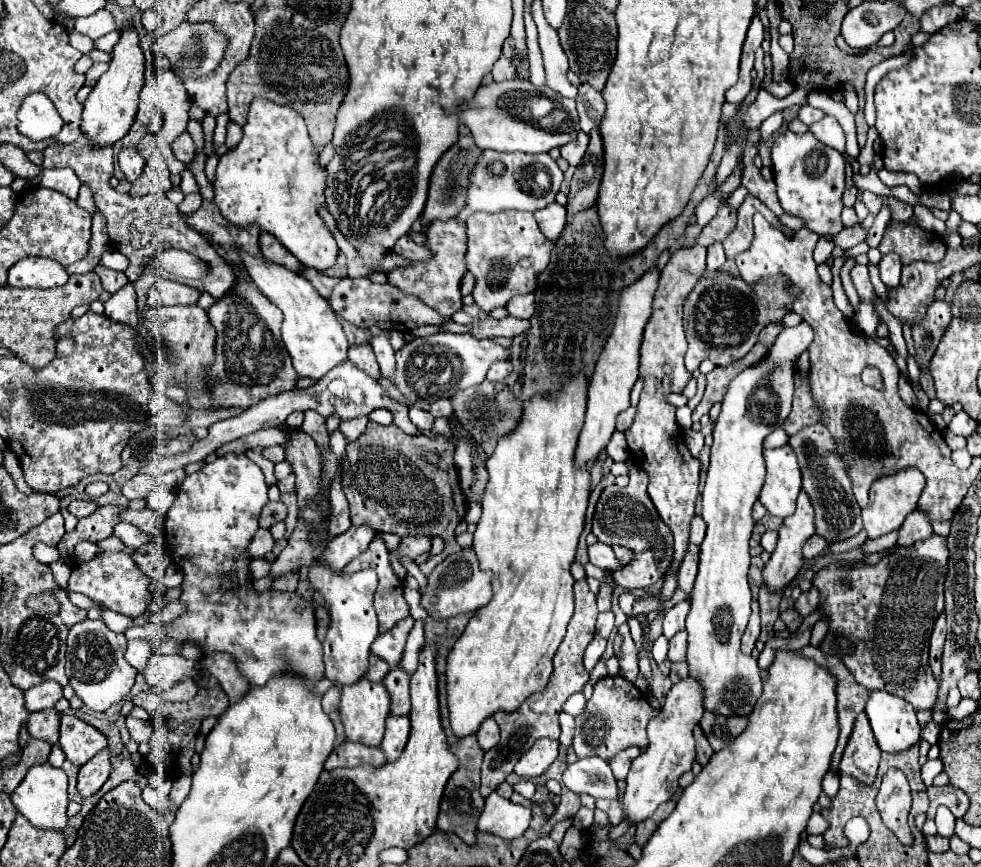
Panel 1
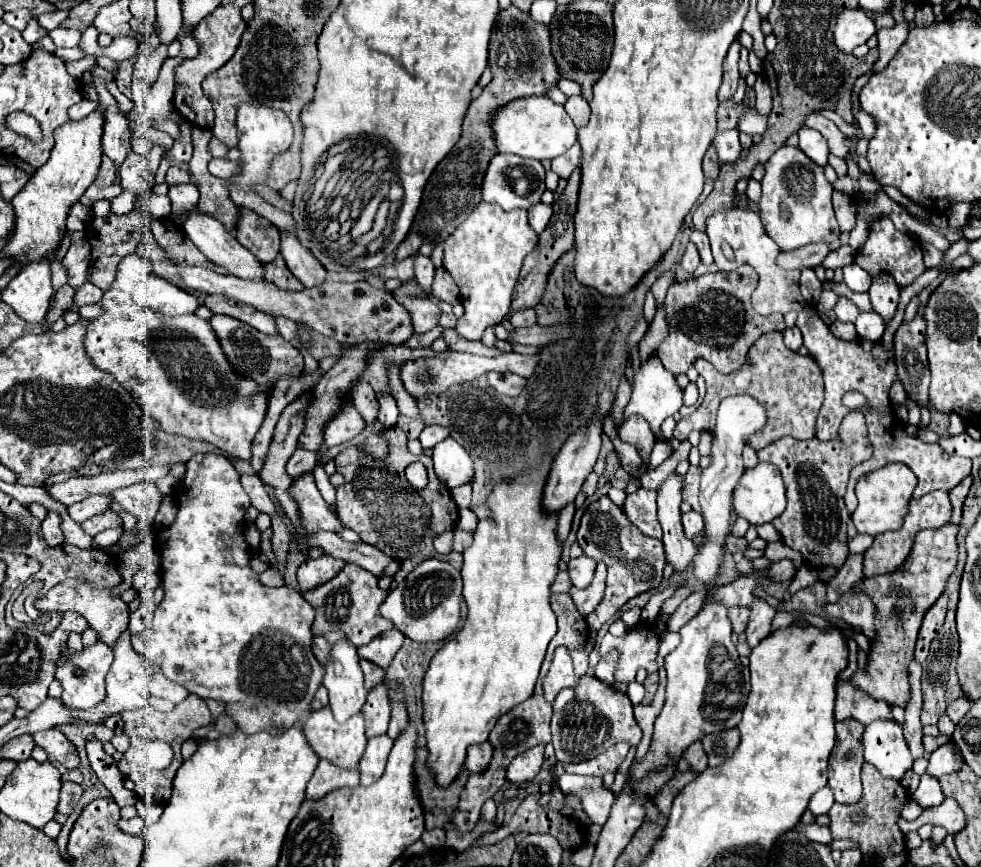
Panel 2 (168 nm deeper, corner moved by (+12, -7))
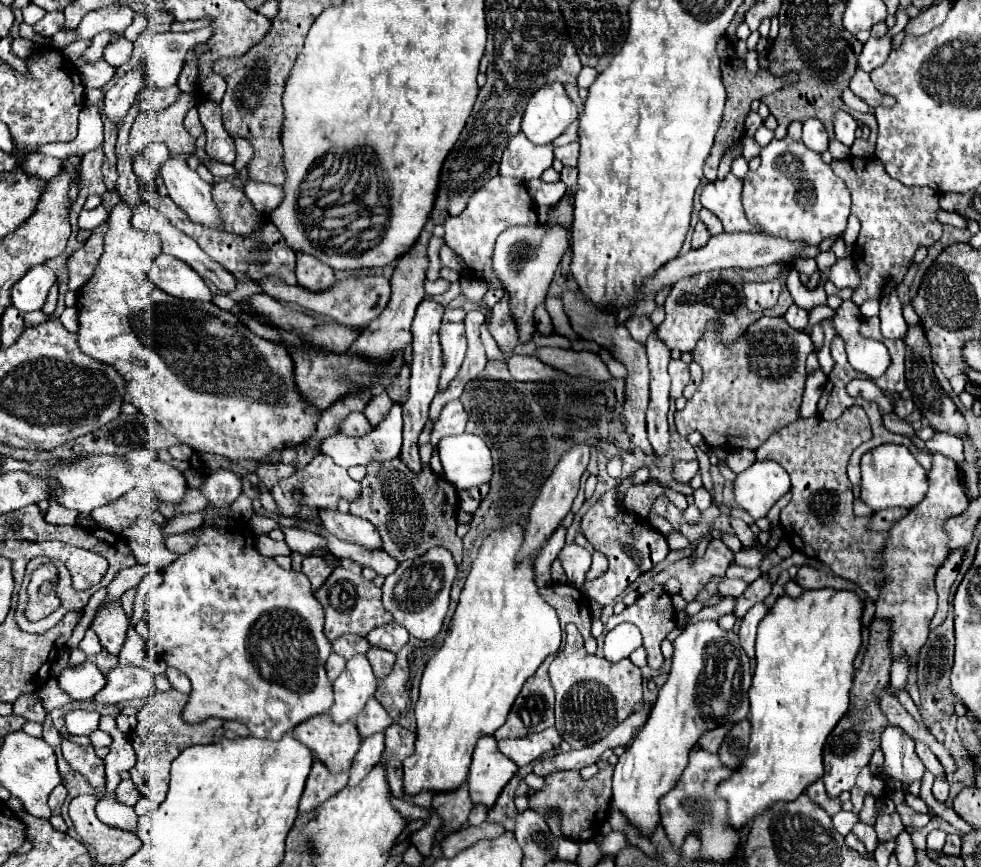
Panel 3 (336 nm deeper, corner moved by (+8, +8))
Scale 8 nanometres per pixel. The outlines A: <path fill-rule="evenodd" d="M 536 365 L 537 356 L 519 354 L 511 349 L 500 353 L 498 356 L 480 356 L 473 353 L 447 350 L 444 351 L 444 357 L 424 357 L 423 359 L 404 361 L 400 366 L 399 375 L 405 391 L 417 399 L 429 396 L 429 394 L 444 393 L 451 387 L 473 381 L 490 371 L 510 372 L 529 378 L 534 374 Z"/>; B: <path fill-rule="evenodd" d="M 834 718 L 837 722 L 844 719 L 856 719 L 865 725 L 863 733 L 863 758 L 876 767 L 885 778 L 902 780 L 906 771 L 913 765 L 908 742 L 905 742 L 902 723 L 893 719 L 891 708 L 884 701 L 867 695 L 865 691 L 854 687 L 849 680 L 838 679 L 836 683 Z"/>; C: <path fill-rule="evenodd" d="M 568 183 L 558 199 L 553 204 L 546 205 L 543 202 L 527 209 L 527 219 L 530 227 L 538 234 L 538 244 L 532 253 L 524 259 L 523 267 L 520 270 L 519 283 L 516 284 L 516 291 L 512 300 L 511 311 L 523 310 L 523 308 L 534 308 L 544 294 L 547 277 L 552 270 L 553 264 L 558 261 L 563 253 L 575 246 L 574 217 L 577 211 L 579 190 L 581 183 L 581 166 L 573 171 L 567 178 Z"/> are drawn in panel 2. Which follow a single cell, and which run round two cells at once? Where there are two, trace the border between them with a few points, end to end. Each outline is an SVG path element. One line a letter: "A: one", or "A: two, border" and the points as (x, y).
A: one
B: two, border (892, 718), (874, 718), (865, 725)
C: two, border (551, 205), (552, 213), (549, 221), (544, 230), (538, 234)

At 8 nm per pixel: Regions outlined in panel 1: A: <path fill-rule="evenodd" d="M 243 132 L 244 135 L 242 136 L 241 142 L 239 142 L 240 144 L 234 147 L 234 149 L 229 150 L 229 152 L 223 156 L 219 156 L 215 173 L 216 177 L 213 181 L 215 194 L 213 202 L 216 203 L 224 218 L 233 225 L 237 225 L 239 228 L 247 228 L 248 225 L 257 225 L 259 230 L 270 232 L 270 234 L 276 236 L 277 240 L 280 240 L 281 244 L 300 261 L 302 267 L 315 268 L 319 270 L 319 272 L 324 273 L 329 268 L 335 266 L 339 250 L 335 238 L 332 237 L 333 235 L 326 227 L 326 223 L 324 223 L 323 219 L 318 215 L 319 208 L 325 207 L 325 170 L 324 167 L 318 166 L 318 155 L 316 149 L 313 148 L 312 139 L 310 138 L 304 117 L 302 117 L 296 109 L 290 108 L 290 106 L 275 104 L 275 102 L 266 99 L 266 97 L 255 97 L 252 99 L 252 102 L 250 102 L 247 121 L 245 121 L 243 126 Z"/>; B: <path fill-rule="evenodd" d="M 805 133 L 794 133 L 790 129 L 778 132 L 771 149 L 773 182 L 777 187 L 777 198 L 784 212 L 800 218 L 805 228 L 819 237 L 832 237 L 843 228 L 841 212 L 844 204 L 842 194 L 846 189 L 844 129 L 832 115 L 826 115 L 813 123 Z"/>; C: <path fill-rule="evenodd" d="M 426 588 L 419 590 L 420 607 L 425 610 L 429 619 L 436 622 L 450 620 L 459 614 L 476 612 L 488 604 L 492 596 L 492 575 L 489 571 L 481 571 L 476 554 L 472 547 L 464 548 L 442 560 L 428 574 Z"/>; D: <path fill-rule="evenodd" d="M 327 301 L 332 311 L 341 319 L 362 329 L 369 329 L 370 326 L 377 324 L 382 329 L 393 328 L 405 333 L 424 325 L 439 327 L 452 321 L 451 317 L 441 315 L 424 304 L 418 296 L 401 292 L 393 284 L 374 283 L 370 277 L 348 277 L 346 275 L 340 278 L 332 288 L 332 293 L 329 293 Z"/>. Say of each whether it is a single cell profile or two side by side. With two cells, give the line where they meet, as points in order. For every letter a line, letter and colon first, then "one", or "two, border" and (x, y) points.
A: one
B: two, border (808, 131), (822, 143), (843, 153)
C: one
D: one

